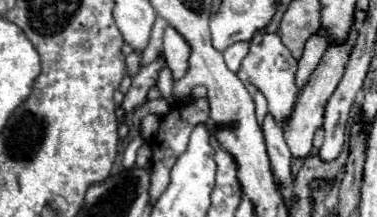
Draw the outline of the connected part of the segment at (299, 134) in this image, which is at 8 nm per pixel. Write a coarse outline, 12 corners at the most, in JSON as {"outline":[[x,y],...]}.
{"outline":[[327,48],[283,126],[293,158],[311,154],[325,104],[337,88],[347,48]]}

